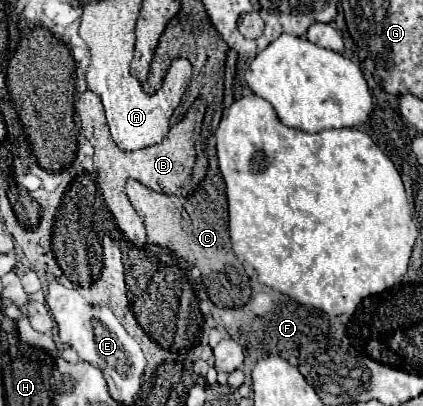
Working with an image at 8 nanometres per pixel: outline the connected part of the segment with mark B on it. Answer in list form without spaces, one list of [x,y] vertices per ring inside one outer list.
[[[92,91],[82,93],[82,97],[80,97],[78,105],[76,105],[76,111],[80,115],[84,135],[94,145],[94,165],[96,165],[96,173],[98,173],[98,185],[102,189],[104,201],[106,201],[108,209],[112,211],[118,227],[124,231],[124,235],[134,245],[144,245],[146,243],[146,229],[144,229],[144,223],[140,221],[140,215],[132,209],[128,197],[124,195],[126,179],[130,179],[130,177],[138,179],[142,185],[152,187],[158,193],[178,193],[182,189],[182,183],[192,175],[192,167],[194,167],[196,158],[195,137],[200,129],[200,127],[197,127],[202,125],[205,110],[206,108],[202,102],[196,100],[188,109],[186,117],[168,131],[168,135],[166,135],[166,139],[162,143],[128,153],[128,151],[122,151],[112,141],[106,119],[104,119],[104,109],[102,109],[100,97],[96,93],[92,93]]]

